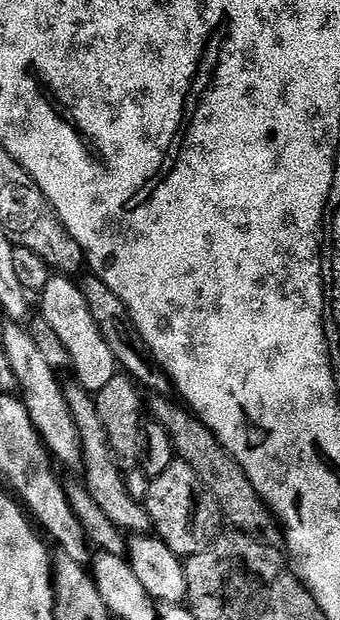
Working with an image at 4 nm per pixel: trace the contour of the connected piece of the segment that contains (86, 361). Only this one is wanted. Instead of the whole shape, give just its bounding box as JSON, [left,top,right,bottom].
[40,274,119,393]

